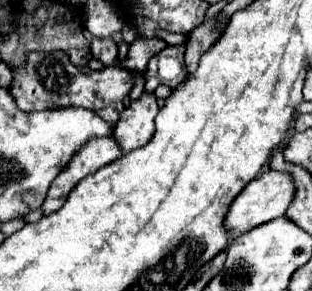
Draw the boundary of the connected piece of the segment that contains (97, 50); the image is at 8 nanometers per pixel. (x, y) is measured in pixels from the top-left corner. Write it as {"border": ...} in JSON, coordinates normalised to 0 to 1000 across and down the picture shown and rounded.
{"border":[[[295,134],[288,162],[295,162],[301,203],[314,203],[327,223],[340,223],[340,230],[346,223],[372,223],[372,210],[378,210],[378,162],[372,162],[365,141],[308,141],[308,134]]]}

